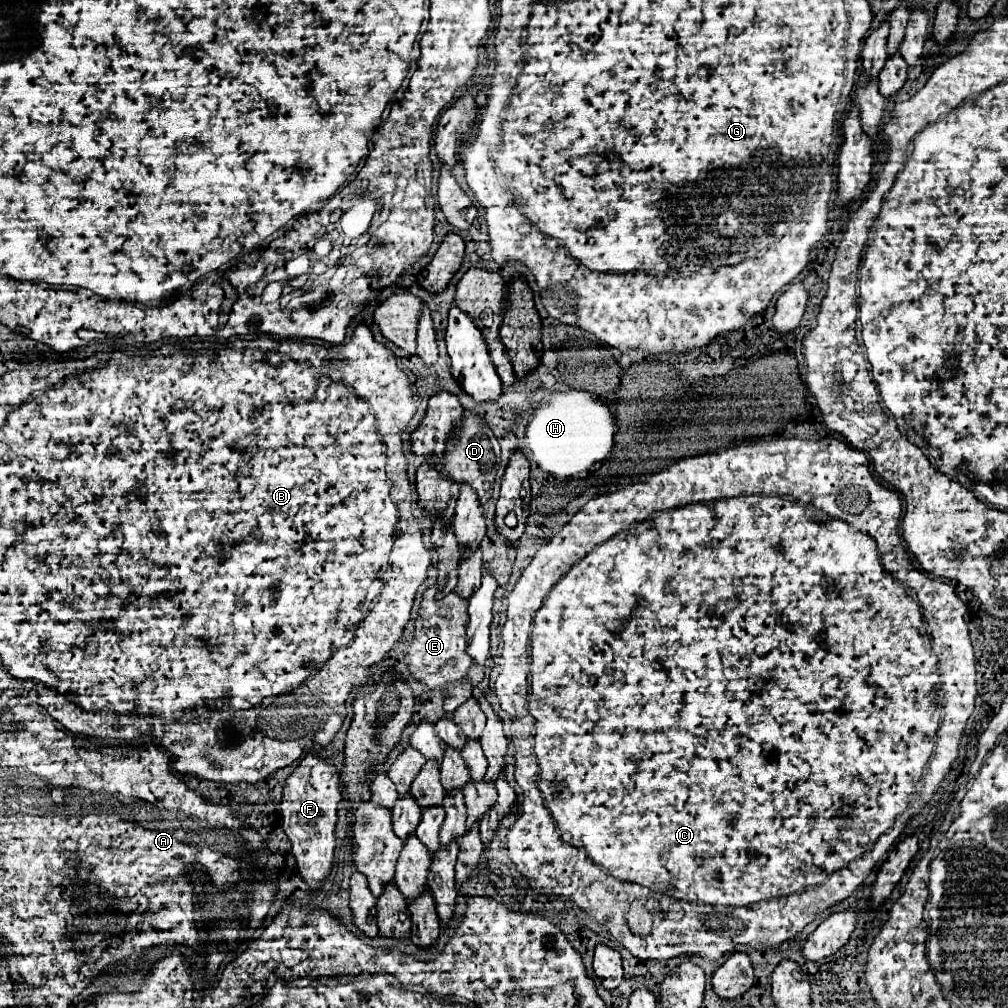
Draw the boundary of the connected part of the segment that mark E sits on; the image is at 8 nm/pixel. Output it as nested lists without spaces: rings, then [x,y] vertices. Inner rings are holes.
[[[437,585],[429,587],[423,593],[421,609],[415,619],[415,633],[413,643],[407,649],[405,663],[415,679],[425,683],[429,689],[439,689],[445,695],[445,711],[453,713],[455,707],[459,707],[467,697],[471,697],[471,685],[459,683],[467,669],[471,667],[471,657],[467,655],[467,607],[469,599],[461,597],[459,593],[449,593],[443,599],[437,599]]]

